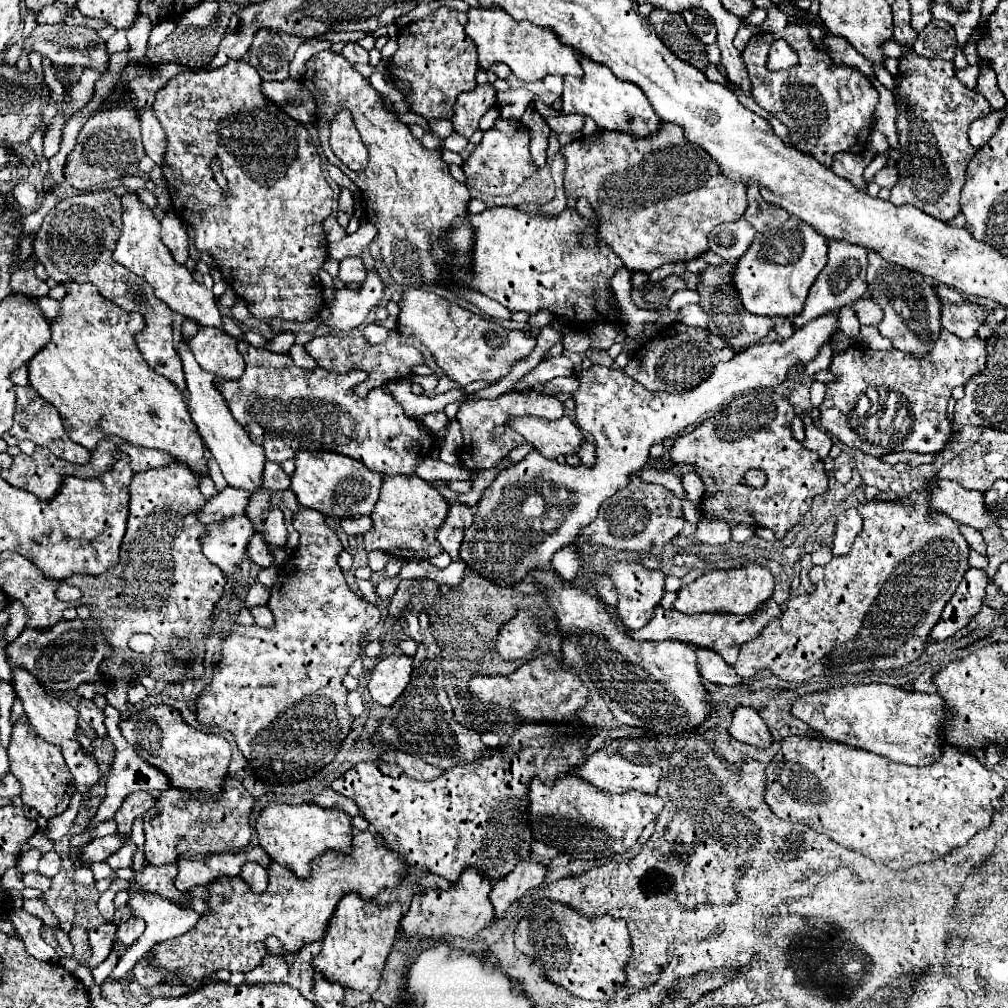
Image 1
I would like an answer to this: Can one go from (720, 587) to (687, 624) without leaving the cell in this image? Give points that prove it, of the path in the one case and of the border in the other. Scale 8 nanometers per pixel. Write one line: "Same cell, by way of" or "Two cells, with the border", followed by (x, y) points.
Two cells, with the border (673, 608), (679, 613), (689, 615), (706, 613), (707, 615), (750, 616), (757, 609), (760, 609), (761, 605), (765, 604), (765, 601), (771, 599)

